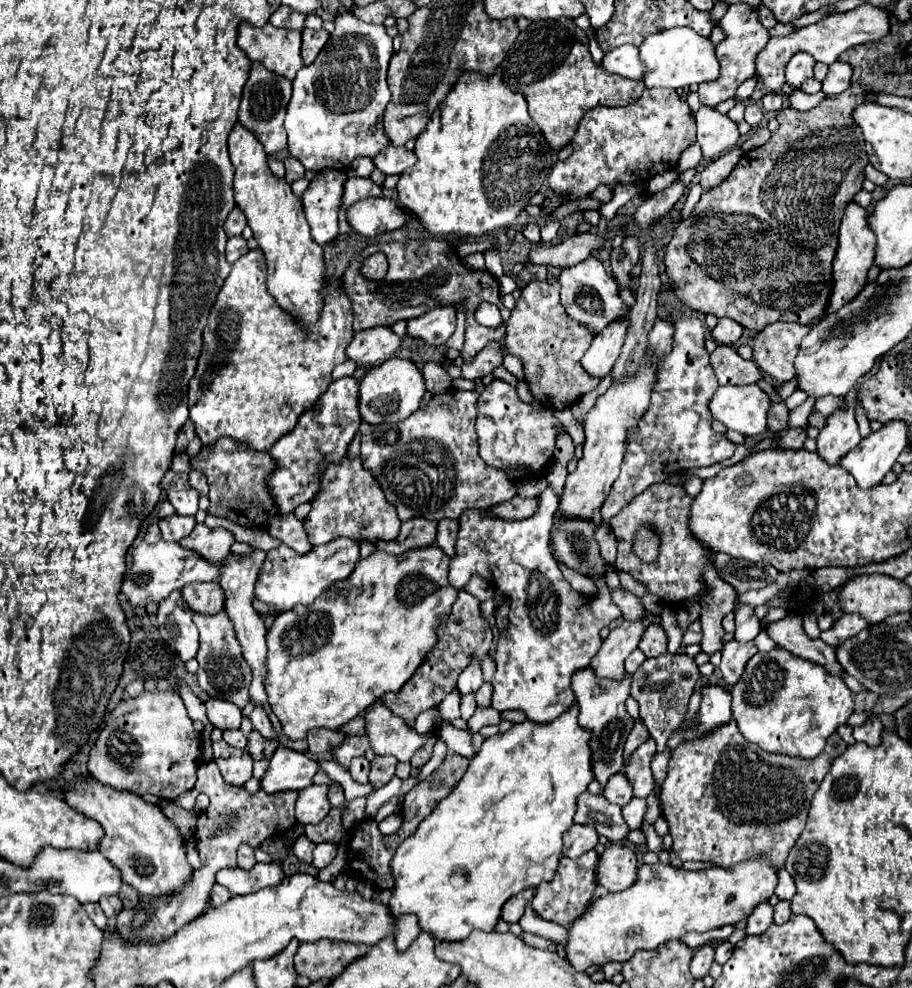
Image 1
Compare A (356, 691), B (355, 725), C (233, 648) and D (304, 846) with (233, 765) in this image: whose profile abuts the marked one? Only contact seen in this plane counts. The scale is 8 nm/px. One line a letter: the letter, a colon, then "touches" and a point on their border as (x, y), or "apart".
A: apart
B: apart
C: apart
D: apart

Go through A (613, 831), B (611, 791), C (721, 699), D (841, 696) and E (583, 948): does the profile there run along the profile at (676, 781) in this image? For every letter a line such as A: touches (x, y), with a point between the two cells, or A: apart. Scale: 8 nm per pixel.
A: apart
B: apart
C: touches (708, 731)
D: touches (779, 753)
E: touches (748, 860)

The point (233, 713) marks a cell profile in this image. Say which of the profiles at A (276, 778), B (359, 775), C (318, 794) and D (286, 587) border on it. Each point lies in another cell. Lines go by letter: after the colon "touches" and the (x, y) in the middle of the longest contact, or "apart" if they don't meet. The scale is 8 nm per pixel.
A: apart
B: apart
C: apart
D: apart

